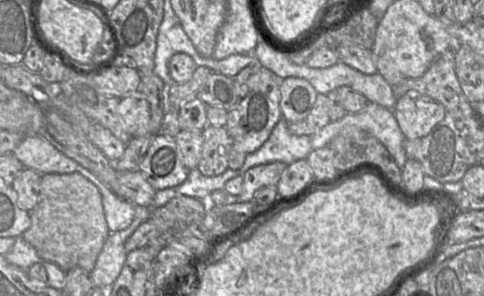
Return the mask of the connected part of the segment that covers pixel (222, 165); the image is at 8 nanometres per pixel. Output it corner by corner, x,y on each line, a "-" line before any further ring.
207,125
203,130
201,159
196,169
207,177
223,174
228,168
232,139
225,127

